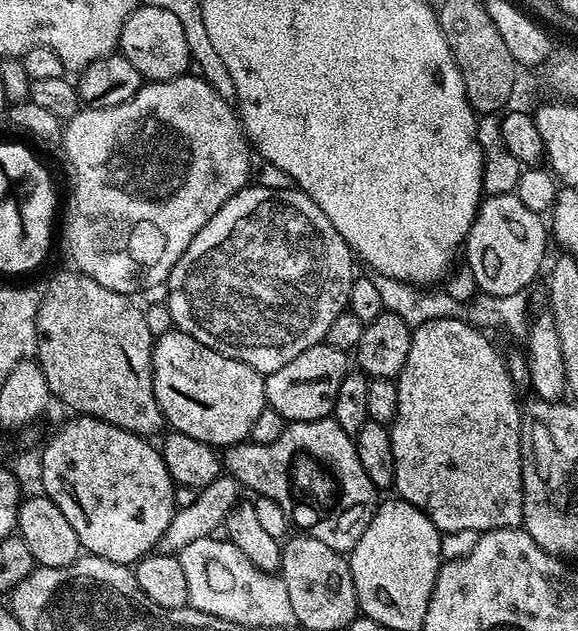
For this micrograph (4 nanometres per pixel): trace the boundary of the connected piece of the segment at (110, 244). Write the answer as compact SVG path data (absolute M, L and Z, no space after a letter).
M187 75L183 77L175 77L169 81L150 81L141 84L140 90L133 95L133 97L126 103L122 103L118 107L102 107L101 109L90 109L87 107L81 108L79 113L75 113L68 122L64 125L64 139L62 142L62 150L64 149L64 157L68 160L68 173L72 176L72 194L68 197L68 210L63 210L62 221L64 217L64 245L68 248L68 253L72 256L72 261L77 270L86 274L90 279L94 279L94 283L102 283L102 287L110 287L110 291L118 291L119 293L126 293L129 295L136 295L139 289L156 289L165 284L168 276L172 273L173 267L178 263L178 259L182 259L182 255L186 251L186 247L190 247L190 243L194 239L194 235L198 235L198 231L202 231L202 227L206 227L206 223L215 215L222 207L222 203L226 203L238 190L245 188L249 184L248 172L252 169L252 157L250 152L250 142L244 136L244 126L240 123L237 110L233 108L229 102L224 101L216 94L211 87L205 83L202 78L190 78Z

